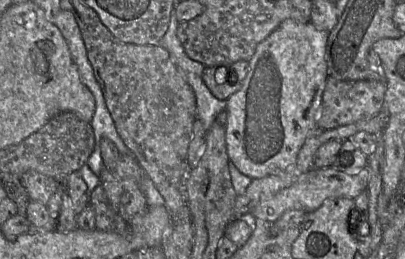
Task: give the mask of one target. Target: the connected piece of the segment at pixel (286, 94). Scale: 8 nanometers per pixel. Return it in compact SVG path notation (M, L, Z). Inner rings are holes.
M286 19L261 41L248 61L249 69L242 87L232 94L226 105L225 141L230 161L251 179L283 172L295 164L307 136L317 128L318 111L327 81L325 58L330 32L317 29L311 22Z

